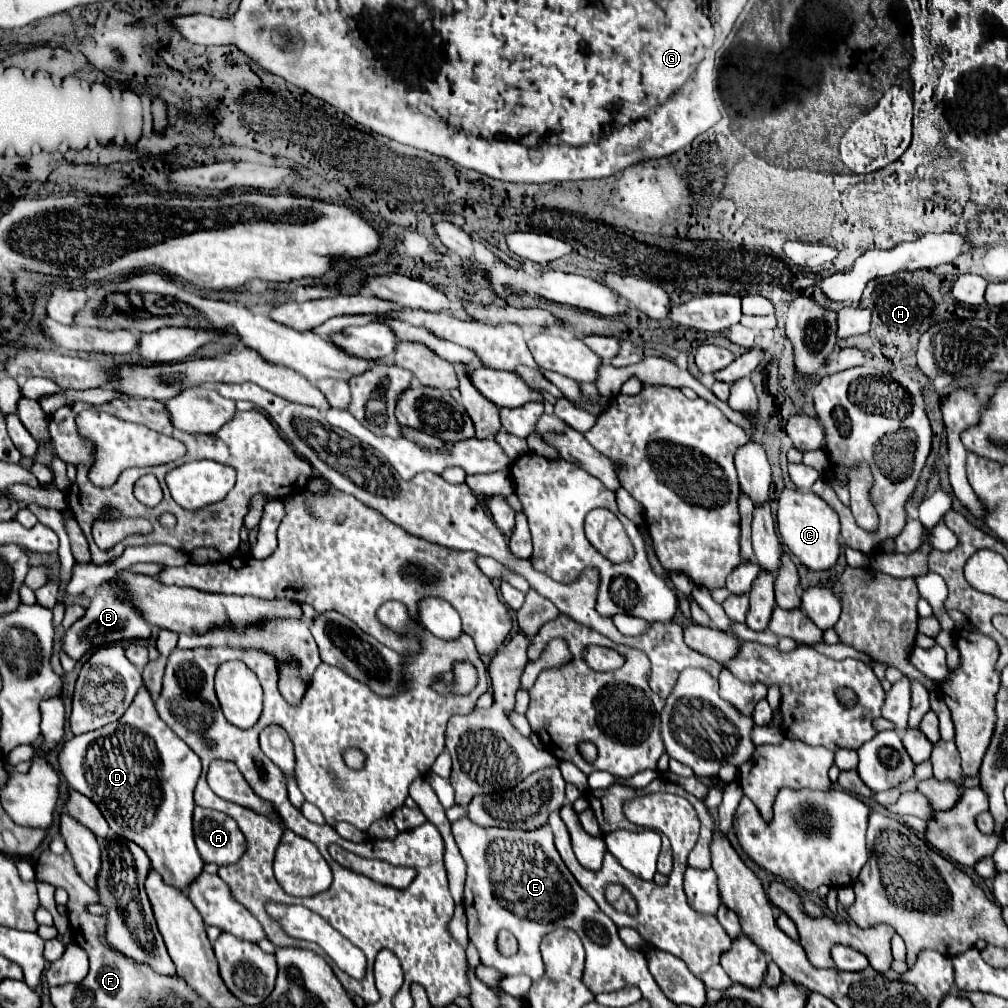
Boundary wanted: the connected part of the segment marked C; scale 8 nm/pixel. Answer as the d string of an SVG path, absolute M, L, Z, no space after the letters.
M784 488L778 500L778 532L782 544L808 568L808 570L828 570L838 562L840 556L840 522L836 512L814 492Z

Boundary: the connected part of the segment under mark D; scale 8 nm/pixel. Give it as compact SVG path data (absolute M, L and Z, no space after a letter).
M140 688L130 708L120 718L120 724L108 724L106 728L86 732L66 740L58 752L58 766L68 784L88 796L104 814L114 834L136 842L150 858L152 868L160 872L164 882L186 890L186 886L202 872L202 858L196 850L192 836L192 810L194 810L194 786L200 778L200 758L192 752L162 720L156 716L154 698L148 688Z

